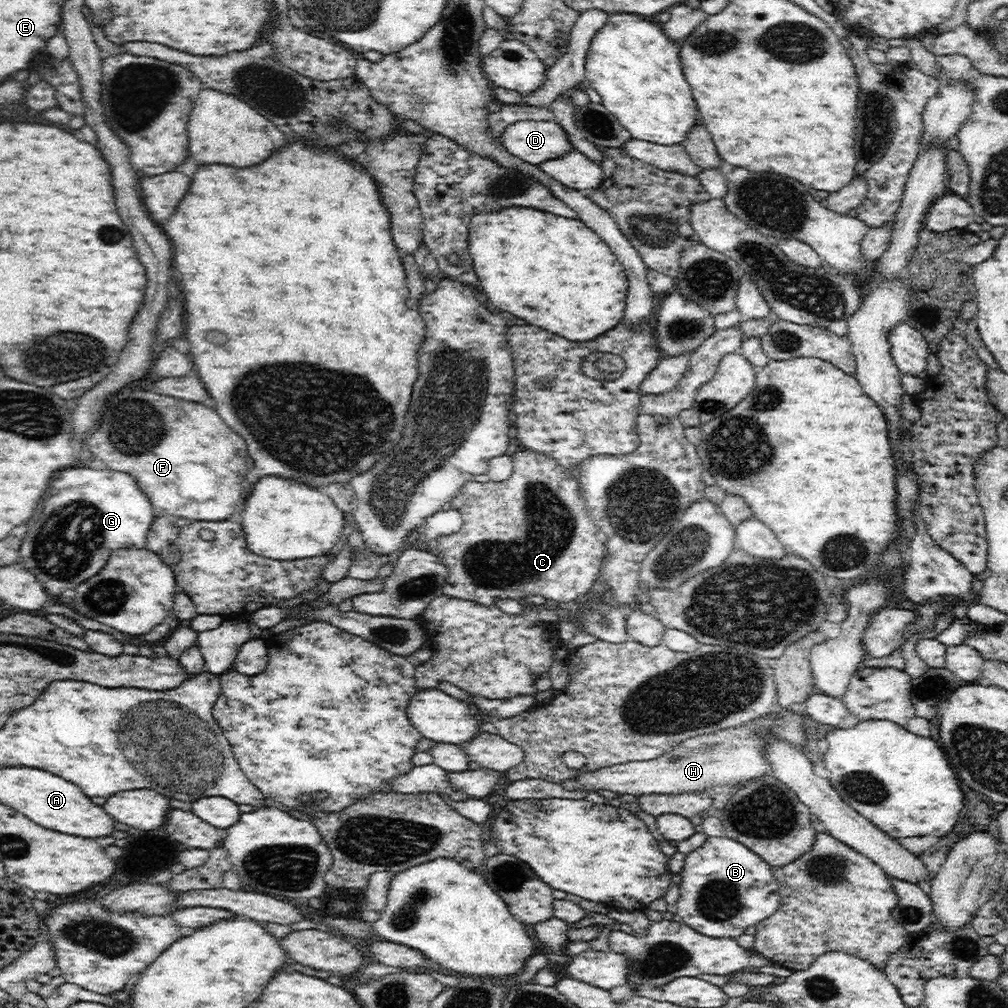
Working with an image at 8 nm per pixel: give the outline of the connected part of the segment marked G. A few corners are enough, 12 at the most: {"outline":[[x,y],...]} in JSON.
{"outline":[[130,474],[52,476],[20,556],[50,594],[145,548],[155,515]]}

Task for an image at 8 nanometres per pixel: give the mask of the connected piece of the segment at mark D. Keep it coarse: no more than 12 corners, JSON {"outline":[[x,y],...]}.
{"outline":[[518,120],[508,152],[533,165],[573,148],[556,120]]}

